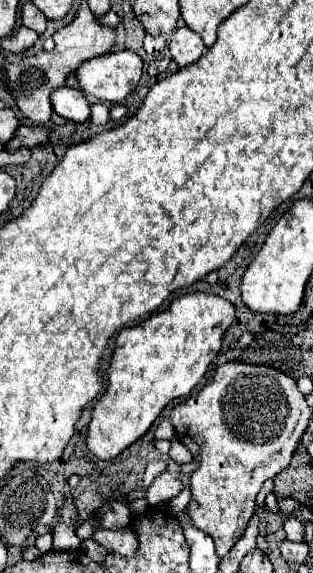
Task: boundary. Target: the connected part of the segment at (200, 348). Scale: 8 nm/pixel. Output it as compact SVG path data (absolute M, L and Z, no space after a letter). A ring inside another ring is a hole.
M185 293L175 297L167 311L123 329L107 371L107 389L93 407L87 433L91 453L105 461L117 457L151 427L169 401L189 395L203 379L215 349L221 349L223 335L233 321L235 307L229 301L211 293Z

